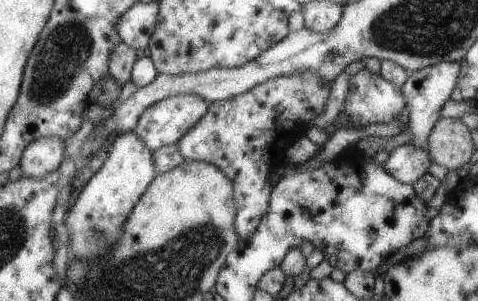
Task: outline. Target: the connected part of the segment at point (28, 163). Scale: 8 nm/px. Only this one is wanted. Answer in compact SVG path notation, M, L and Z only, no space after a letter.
M40 137L29 142L19 158L21 175L38 178L58 168L64 156L63 141L58 137Z

